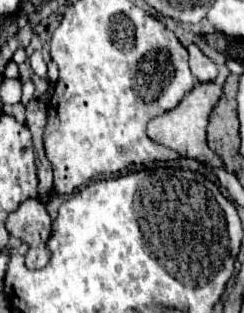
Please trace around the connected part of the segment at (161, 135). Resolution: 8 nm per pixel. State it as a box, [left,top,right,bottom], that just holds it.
[148,82,222,168]

